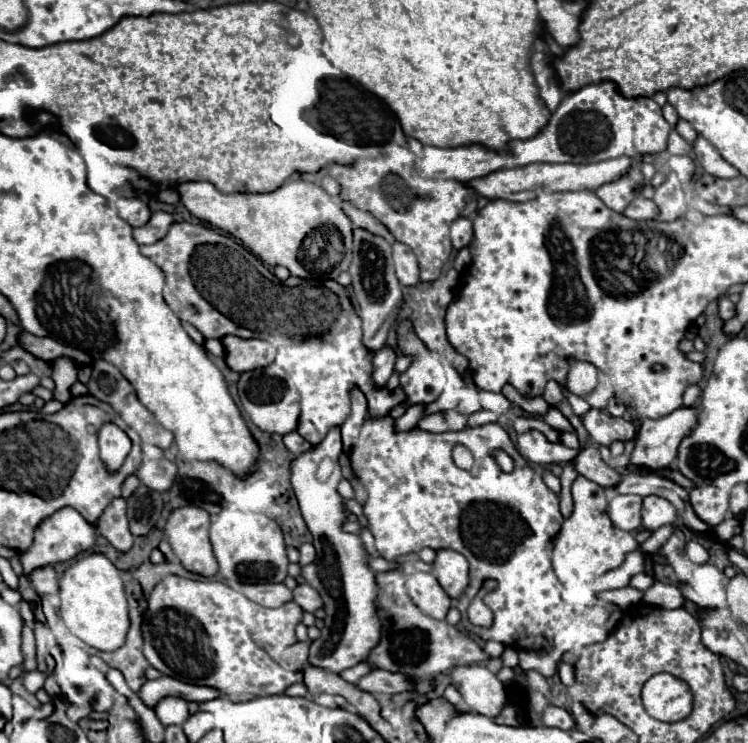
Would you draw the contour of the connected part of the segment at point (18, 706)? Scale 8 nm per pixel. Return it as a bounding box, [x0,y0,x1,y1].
[12,695,54,721]

